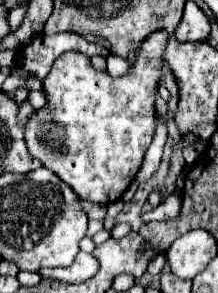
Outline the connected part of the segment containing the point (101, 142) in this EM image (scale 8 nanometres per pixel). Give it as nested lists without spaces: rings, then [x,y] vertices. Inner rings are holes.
[[[166,29],[150,33],[150,37],[146,37],[146,41],[142,41],[140,49],[136,51],[136,61],[130,65],[128,73],[120,77],[112,77],[108,71],[94,69],[86,55],[74,51],[62,53],[62,57],[54,61],[48,77],[44,79],[46,105],[34,111],[24,123],[24,139],[28,153],[46,169],[54,171],[66,185],[70,185],[78,197],[90,199],[98,205],[110,205],[122,197],[122,193],[130,187],[136,173],[140,171],[144,153],[150,147],[158,125],[154,105],[156,91],[164,75],[162,53],[166,49],[166,41]]]

